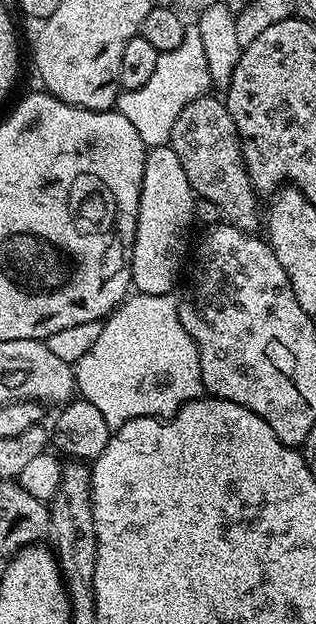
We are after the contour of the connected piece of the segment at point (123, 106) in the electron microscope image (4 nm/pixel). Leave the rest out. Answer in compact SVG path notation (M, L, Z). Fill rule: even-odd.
M195 27L188 28L185 39L173 51L159 54L157 68L153 75L136 89L124 89L115 100L114 108L129 123L133 123L137 135L141 135L144 146L154 147L170 142L173 135L173 123L177 123L177 115L199 97L208 96L212 92L208 60L201 43L201 35Z

